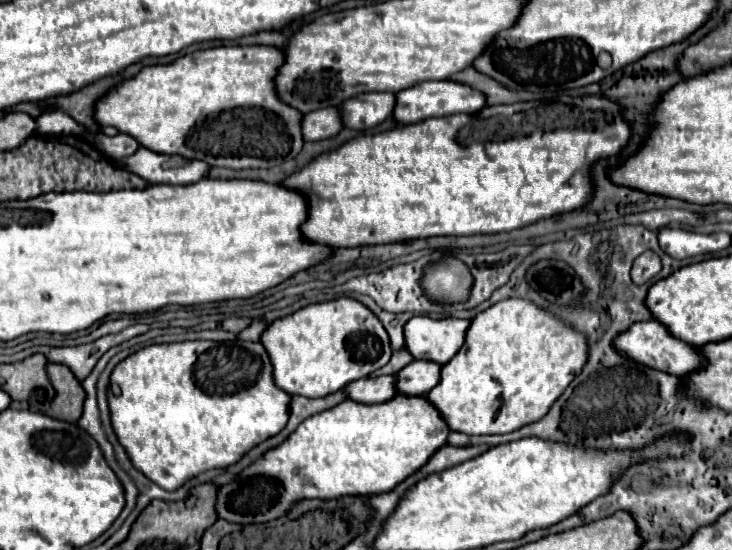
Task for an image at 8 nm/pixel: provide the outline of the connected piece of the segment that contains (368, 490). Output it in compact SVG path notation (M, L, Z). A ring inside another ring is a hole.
M398 394L396 398L382 404L360 404L354 400L344 400L336 408L320 412L312 416L312 420L300 424L294 436L288 436L288 440L282 446L268 450L256 464L238 474L240 478L238 482L232 484L232 492L222 490L218 496L216 504L218 518L238 524L268 522L288 512L294 500L302 498L332 500L348 494L360 496L360 494L382 494L394 490L400 482L404 482L420 466L424 466L426 460L430 460L430 456L436 450L440 450L446 444L450 432L452 430L448 430L448 424L444 424L440 412L424 396Z

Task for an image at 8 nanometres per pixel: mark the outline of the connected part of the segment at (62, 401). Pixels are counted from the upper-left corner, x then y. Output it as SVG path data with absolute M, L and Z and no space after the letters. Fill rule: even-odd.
M48 364L48 376L56 390L48 416L64 422L78 422L84 410L86 392L80 380L64 364Z

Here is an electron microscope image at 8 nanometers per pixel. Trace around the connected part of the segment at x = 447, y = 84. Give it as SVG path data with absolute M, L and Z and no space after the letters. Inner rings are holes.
M440 80L440 82L424 82L424 84L414 84L412 88L406 88L404 92L396 94L396 106L392 112L392 118L398 124L414 124L426 118L434 118L434 116L452 116L452 114L476 114L484 108L486 100L484 94L480 94L478 90L458 84L458 82L450 82L450 80Z

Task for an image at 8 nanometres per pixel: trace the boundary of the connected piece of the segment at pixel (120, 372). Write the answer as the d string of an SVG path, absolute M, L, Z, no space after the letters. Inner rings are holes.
M176 342L154 344L122 360L108 386L112 426L132 458L134 466L164 490L176 490L184 482L214 468L236 464L244 454L266 438L276 436L288 422L292 396L280 390L272 378L272 362L260 342Z

